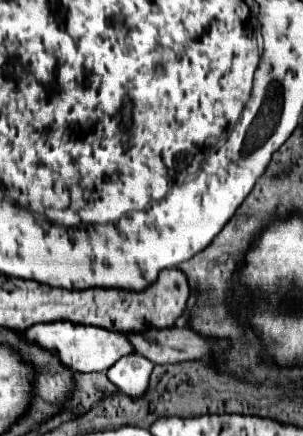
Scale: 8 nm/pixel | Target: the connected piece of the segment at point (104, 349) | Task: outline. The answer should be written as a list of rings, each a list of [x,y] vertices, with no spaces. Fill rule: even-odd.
[[[53,321],[53,323],[39,323],[23,331],[23,337],[29,343],[39,345],[45,351],[53,351],[59,361],[79,373],[93,373],[93,371],[107,371],[111,365],[115,365],[121,357],[133,355],[133,345],[129,343],[129,337],[125,333],[113,333],[103,331],[99,327],[87,327],[87,325],[73,325],[69,321]]]

